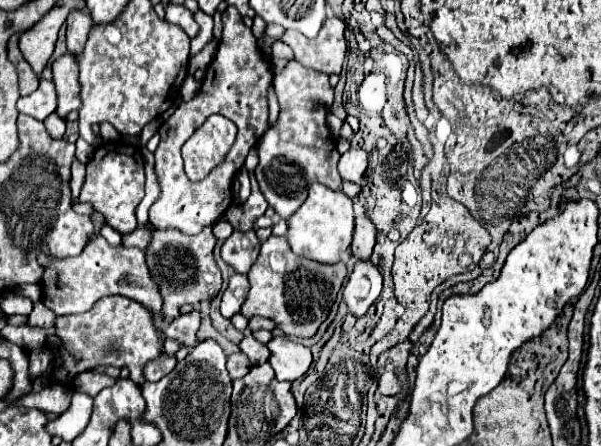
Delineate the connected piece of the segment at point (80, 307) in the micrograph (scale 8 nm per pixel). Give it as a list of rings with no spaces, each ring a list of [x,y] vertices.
[[[96,236],[90,240],[80,256],[64,258],[64,260],[50,260],[44,254],[38,258],[40,264],[46,268],[42,276],[44,284],[44,298],[42,302],[56,312],[58,316],[64,314],[80,314],[92,308],[100,298],[120,294],[128,296],[144,306],[148,306],[154,312],[156,326],[160,328],[160,312],[162,312],[162,298],[156,290],[156,284],[152,282],[148,274],[148,266],[144,262],[144,252],[138,248],[126,248],[118,246],[112,248],[102,236]]]

